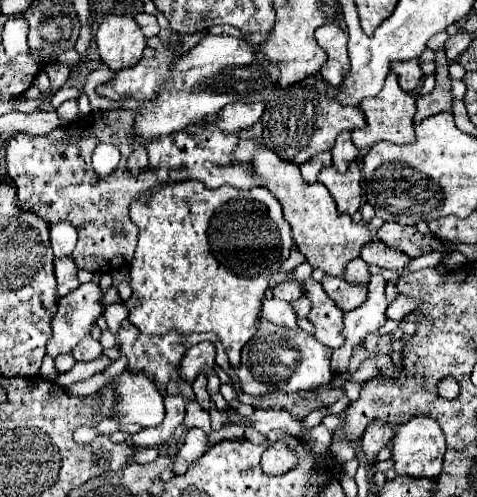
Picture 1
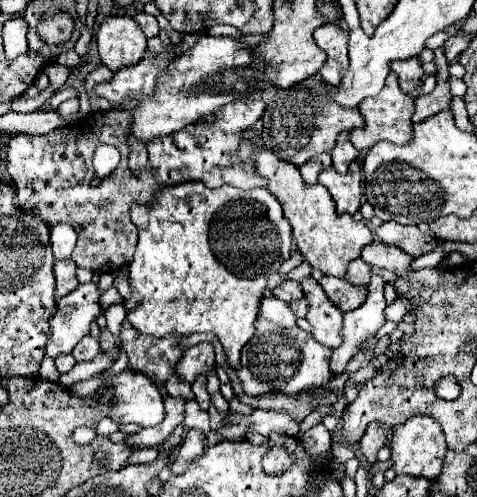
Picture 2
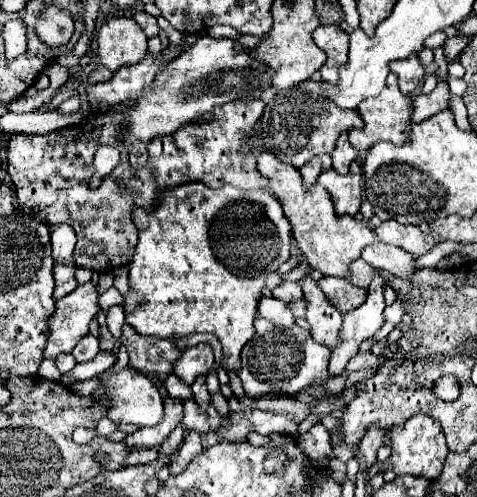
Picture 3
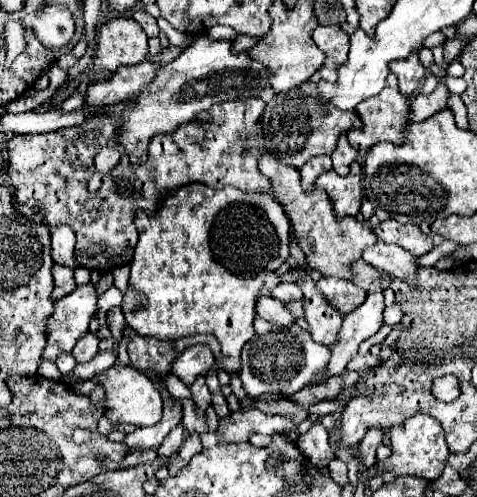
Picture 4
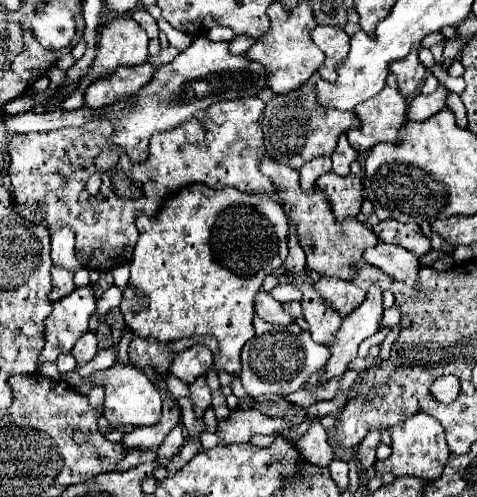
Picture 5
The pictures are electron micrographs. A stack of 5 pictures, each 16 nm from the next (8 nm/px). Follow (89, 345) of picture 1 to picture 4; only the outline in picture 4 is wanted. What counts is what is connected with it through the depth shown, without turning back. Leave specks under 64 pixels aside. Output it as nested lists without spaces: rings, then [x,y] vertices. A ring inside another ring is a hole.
[[[88,332],[88,334],[84,334],[78,342],[76,342],[76,346],[74,346],[74,350],[72,350],[72,356],[76,358],[76,362],[78,364],[84,364],[84,362],[90,362],[92,360],[92,354],[96,354],[96,346],[92,346],[92,334]]]

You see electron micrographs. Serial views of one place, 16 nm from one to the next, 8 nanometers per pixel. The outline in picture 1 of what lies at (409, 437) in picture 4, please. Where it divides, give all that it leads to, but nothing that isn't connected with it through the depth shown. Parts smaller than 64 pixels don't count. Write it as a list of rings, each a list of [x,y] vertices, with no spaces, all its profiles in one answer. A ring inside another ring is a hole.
[[[414,416],[408,422],[394,426],[394,438],[392,438],[392,462],[396,474],[408,474],[408,476],[424,476],[424,478],[438,478],[442,472],[446,442],[444,432],[440,424],[428,416]]]

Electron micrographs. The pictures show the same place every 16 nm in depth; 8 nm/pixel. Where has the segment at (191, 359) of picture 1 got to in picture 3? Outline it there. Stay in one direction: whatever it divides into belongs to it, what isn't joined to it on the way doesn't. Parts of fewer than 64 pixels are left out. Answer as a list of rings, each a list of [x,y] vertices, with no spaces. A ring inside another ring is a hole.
[[[196,344],[192,348],[186,348],[180,358],[174,362],[174,374],[186,382],[192,384],[196,376],[208,374],[214,368],[214,354],[208,344]]]

